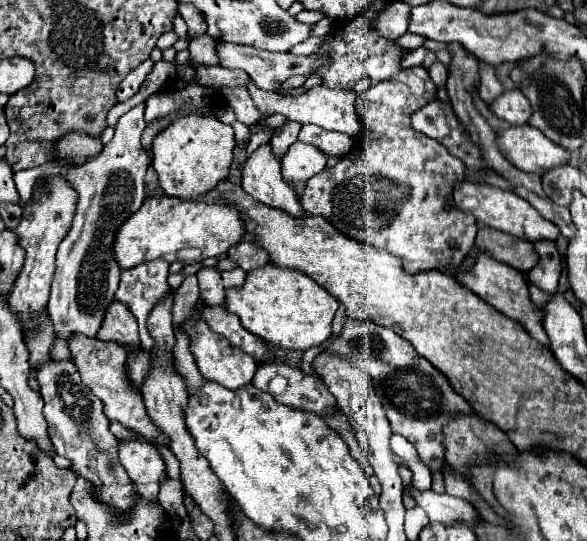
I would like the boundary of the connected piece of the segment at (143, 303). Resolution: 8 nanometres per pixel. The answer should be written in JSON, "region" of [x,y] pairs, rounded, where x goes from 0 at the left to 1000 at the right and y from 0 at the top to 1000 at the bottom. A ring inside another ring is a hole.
{"region":[[[254,482],[206,501],[206,523],[196,549],[210,564],[216,564],[220,575],[237,593],[240,638],[247,649],[261,641],[257,619],[250,616],[247,604],[250,582],[264,567],[264,560],[288,542],[284,508],[288,508],[288,486],[281,482]]]}

